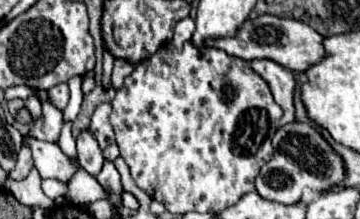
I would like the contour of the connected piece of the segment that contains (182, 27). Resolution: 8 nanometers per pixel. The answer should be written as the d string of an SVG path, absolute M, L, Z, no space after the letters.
M188 16L188 18L184 18L184 20L180 20L178 24L176 24L176 30L174 30L174 44L184 44L184 42L188 42L190 38L192 38L192 32L194 32L194 20Z

